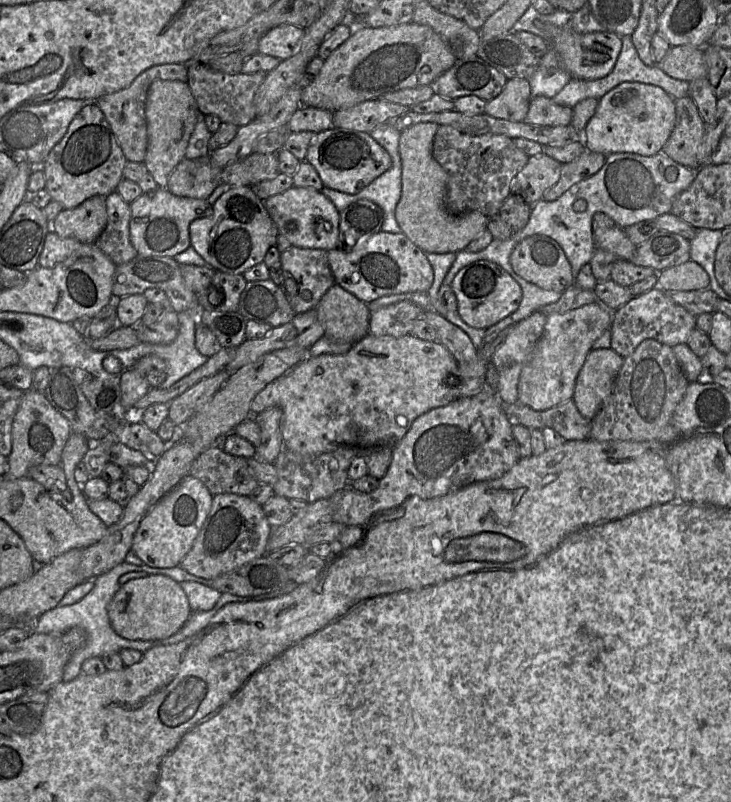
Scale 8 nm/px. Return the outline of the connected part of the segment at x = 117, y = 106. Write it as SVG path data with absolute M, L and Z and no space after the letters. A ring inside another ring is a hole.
M167 63L152 66L139 74L128 87L106 94L94 102L105 115L127 161L144 162L146 156L148 136L145 106L152 82L157 79L187 81L187 76L187 64Z

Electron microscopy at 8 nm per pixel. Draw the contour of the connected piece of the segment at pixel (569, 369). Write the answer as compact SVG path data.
M600 302L565 313L547 316L544 333L527 359L518 384L518 401L536 411L545 411L573 398L576 380L593 343L610 330L613 311Z

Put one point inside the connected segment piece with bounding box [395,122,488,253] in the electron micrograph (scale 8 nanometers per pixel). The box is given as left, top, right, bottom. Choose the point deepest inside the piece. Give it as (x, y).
(421, 213)

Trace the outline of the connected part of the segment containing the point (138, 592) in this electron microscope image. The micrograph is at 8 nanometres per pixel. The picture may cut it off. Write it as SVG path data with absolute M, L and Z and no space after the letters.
M149 575L121 586L108 606L112 628L130 640L158 640L175 634L189 619L192 611L180 584L165 575Z

